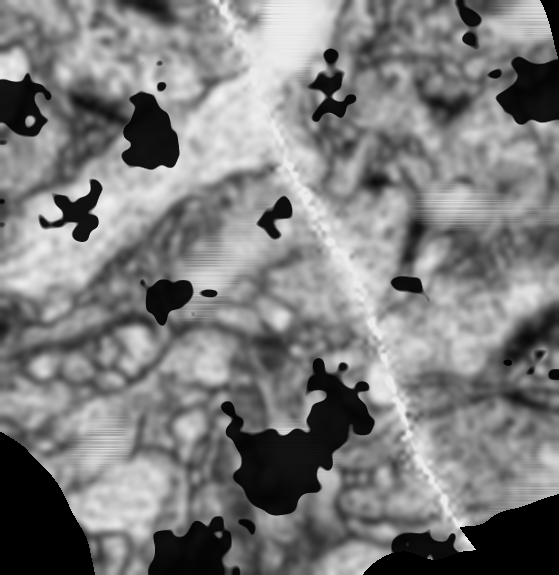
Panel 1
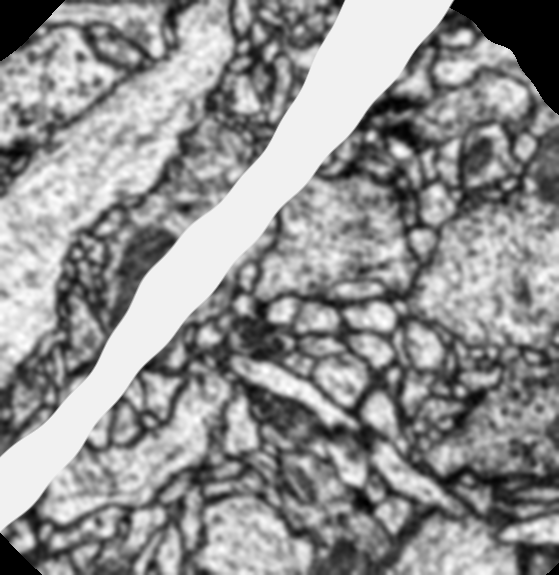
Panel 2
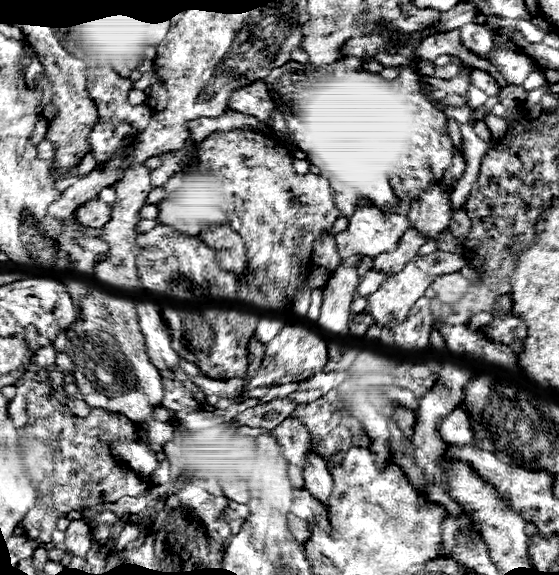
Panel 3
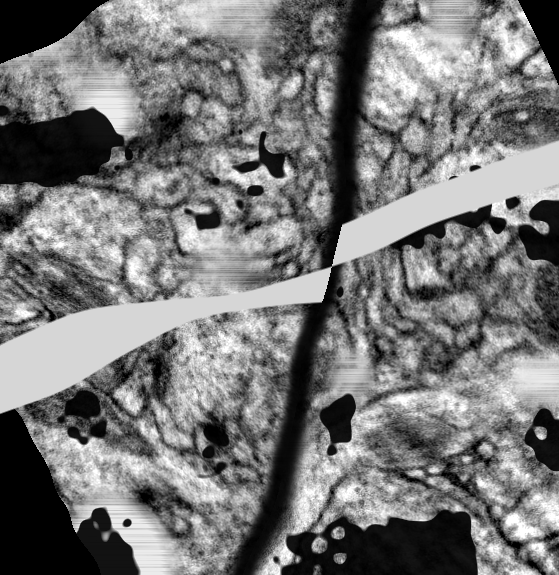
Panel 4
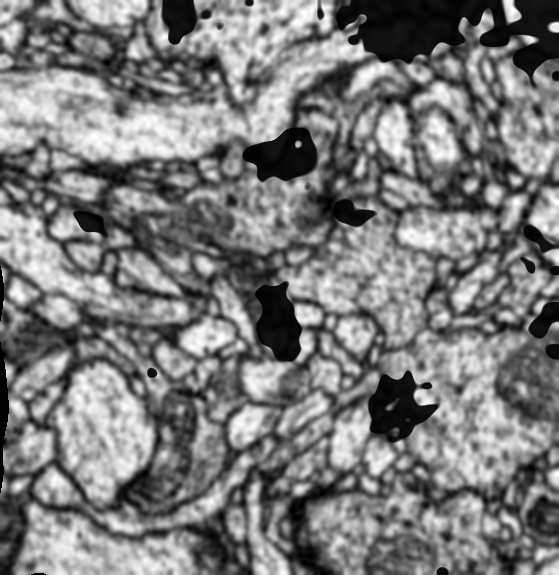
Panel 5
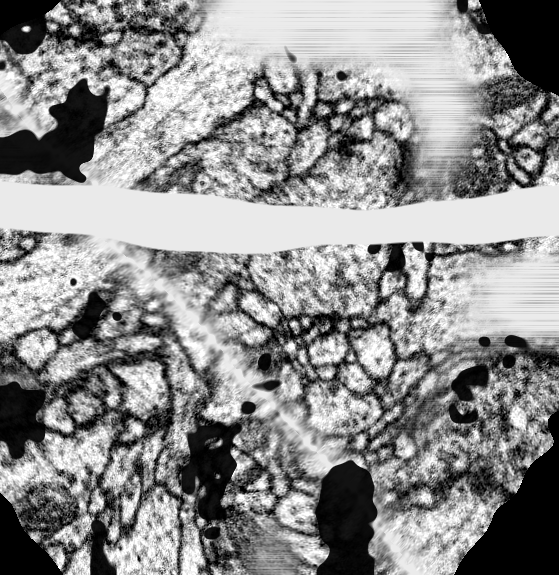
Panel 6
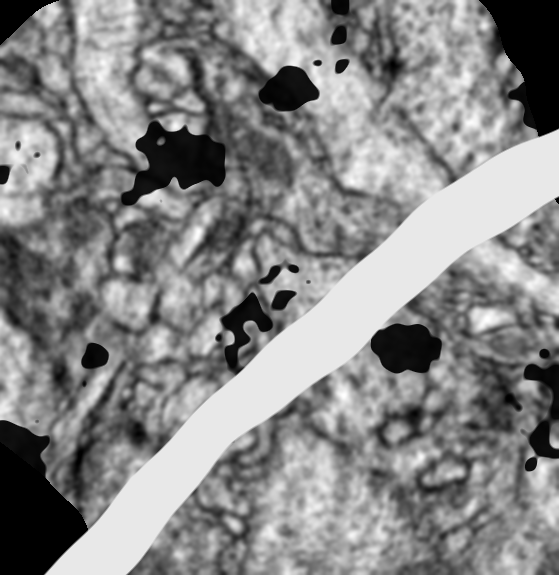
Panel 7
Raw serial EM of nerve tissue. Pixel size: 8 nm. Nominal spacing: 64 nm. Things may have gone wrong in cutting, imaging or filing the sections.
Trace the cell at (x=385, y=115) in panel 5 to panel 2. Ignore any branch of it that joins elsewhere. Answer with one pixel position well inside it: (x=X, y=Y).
(x=242, y=97)

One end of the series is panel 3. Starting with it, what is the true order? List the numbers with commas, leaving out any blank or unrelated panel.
3, 4, 6, 1, 2, 7, 5

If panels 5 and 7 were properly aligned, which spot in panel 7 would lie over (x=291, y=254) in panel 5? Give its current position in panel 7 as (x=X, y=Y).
(x=287, y=233)

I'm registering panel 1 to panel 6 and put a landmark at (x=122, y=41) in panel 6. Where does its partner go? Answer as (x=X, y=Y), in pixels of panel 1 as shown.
(x=195, y=24)

